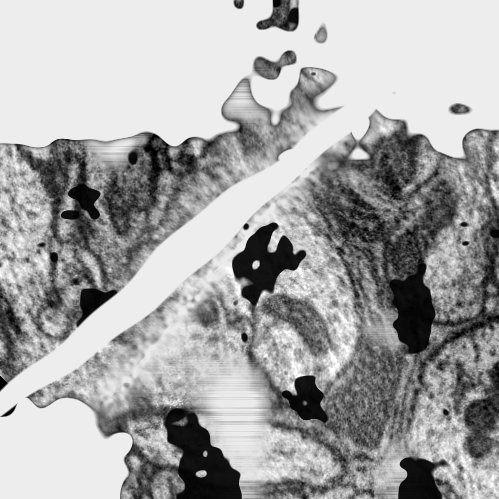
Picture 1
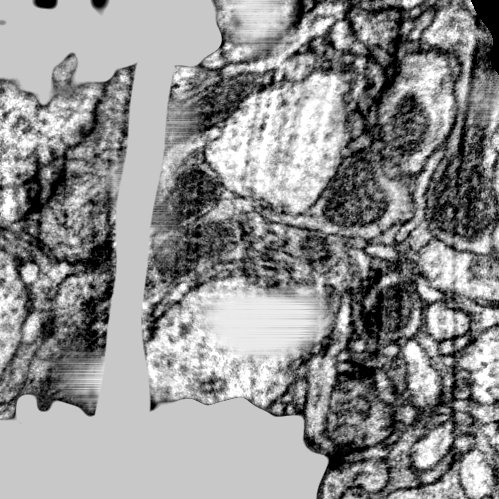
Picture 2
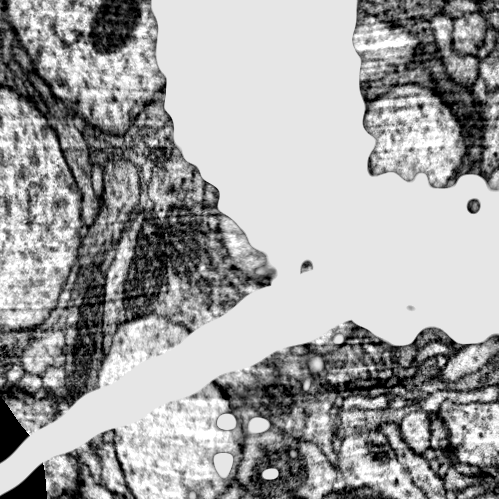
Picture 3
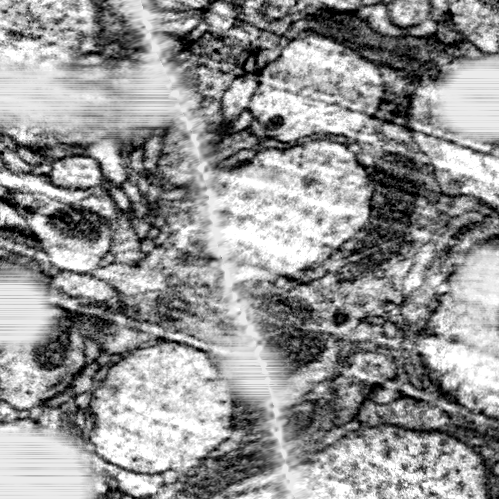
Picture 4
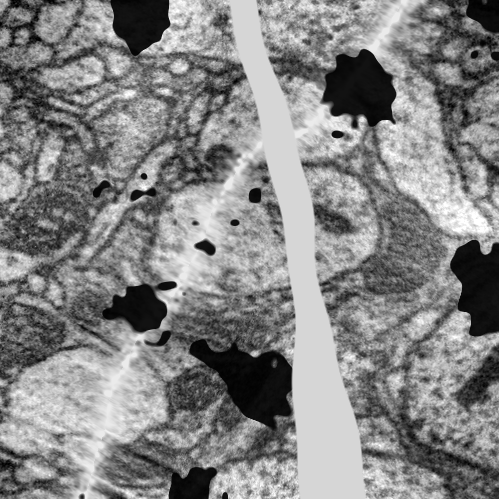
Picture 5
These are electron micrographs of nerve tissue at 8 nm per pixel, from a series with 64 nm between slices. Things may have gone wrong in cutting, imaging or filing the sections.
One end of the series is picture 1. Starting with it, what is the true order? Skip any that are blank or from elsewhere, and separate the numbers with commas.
1, 5, 2, 3, 4

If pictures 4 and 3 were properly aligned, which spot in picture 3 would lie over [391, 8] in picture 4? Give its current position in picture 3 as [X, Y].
[473, 53]

